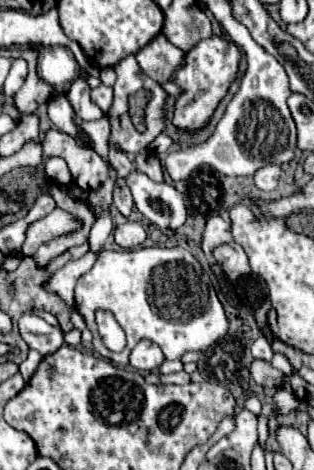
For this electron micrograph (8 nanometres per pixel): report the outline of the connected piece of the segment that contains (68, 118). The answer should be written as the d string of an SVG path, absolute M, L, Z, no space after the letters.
M54 96L48 100L48 116L60 132L82 138L78 132L78 126L74 124L74 108L66 96Z

